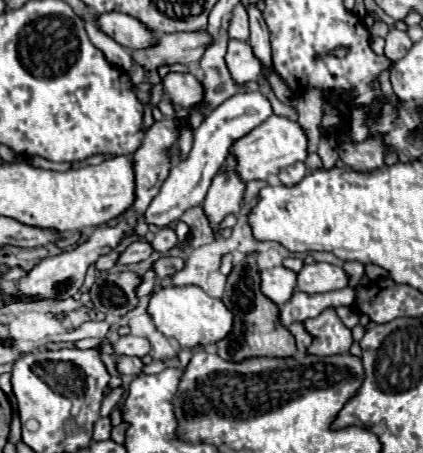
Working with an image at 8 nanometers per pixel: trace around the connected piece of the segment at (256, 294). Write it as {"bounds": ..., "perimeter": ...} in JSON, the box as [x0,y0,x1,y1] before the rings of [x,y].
{"bounds":[217,254,295,360],"perimeter":[[[247,254],[241,264],[235,264],[231,274],[227,276],[227,286],[223,294],[223,302],[227,308],[235,314],[235,326],[231,334],[217,342],[217,352],[225,360],[245,360],[253,356],[271,356],[271,358],[287,358],[295,354],[295,342],[293,336],[285,326],[277,322],[277,310],[279,306],[269,302],[265,294],[261,294],[261,276],[257,268],[257,254]]]}

